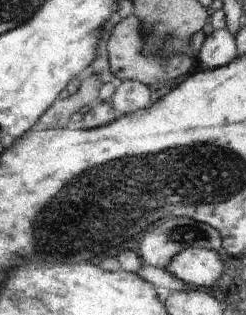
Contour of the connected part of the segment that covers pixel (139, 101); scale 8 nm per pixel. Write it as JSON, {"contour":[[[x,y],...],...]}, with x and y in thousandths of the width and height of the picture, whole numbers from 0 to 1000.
{"contour":[[[512,254],[496,257],[455,305],[459,340],[504,368],[610,343],[618,311],[602,270],[581,260]]]}

